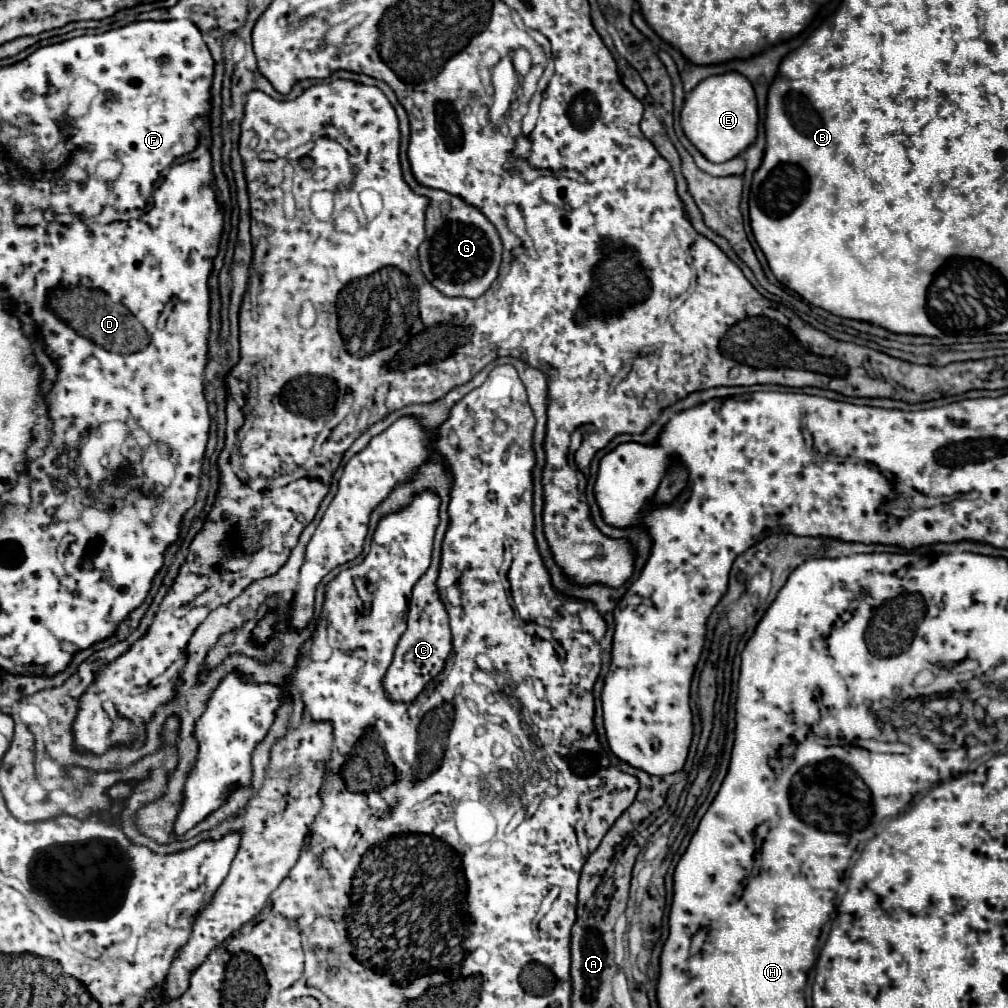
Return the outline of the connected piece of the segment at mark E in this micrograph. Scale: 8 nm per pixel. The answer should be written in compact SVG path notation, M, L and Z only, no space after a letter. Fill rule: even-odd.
M738 72L710 76L702 80L684 102L680 124L686 138L714 162L726 162L754 144L758 136L758 104L752 84Z

